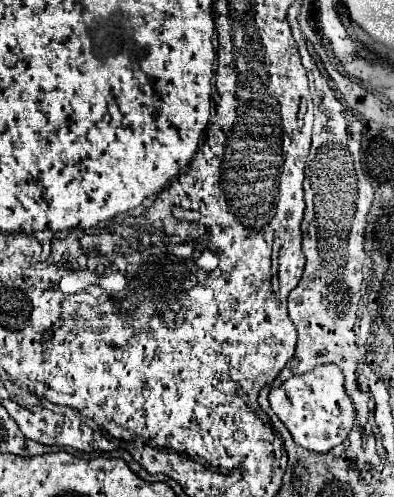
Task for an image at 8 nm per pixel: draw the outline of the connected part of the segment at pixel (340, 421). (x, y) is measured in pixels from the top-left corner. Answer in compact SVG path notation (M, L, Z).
M335 364L317 366L303 376L289 378L279 388L269 392L269 404L291 432L295 444L313 452L329 452L333 446L341 444L355 420L353 404L343 388L343 374Z

